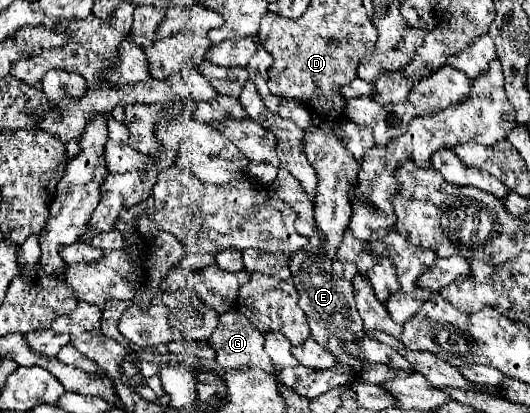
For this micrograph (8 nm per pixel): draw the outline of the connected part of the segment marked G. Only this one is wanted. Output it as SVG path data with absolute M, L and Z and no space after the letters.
M228 310L220 314L220 322L208 344L216 350L216 362L222 368L242 368L246 364L254 364L266 368L266 372L274 372L272 360L264 352L264 336L254 324L242 314Z

